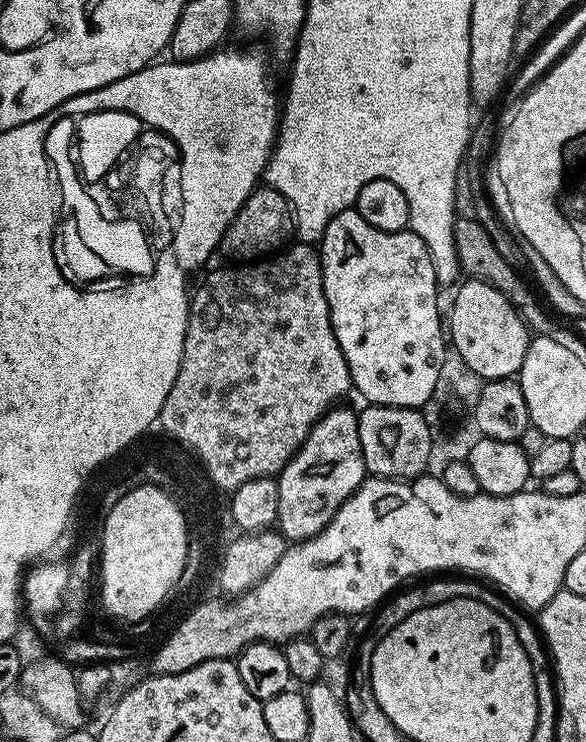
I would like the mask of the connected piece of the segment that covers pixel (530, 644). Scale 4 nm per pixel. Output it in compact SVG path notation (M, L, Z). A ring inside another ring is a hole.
M432 578L429 579L432 580L429 584L424 584L421 588L412 588L409 592L404 592L405 590L397 591L387 602L391 604L392 608L416 608L417 610L422 610L423 608L428 608L430 606L438 606L447 600L470 598L471 600L477 600L486 606L490 606L490 610L494 610L494 614L498 614L501 618L506 618L506 622L510 622L514 634L518 634L518 642L522 642L522 650L526 650L526 654L530 658L532 677L534 678L536 697L538 698L538 722L536 724L556 724L558 719L558 685L554 679L554 668L550 663L550 653L545 645L537 621L533 619L527 611L517 607L507 595L501 594L495 587L489 586L479 579L444 579L448 578Z

